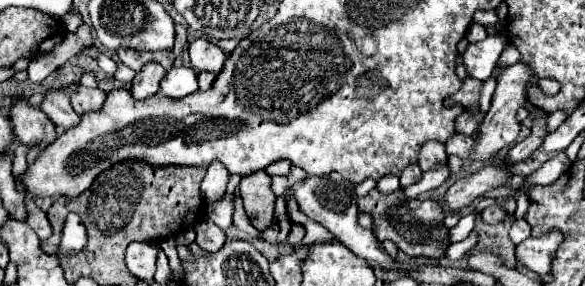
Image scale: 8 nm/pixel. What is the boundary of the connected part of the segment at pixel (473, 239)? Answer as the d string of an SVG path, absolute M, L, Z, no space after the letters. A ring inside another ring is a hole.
M474 229L474 231L464 239L464 241L450 245L450 247L448 247L446 257L448 257L448 259L452 259L452 261L458 261L458 259L462 259L464 255L468 255L468 253L476 247L476 243L478 243L478 231Z

